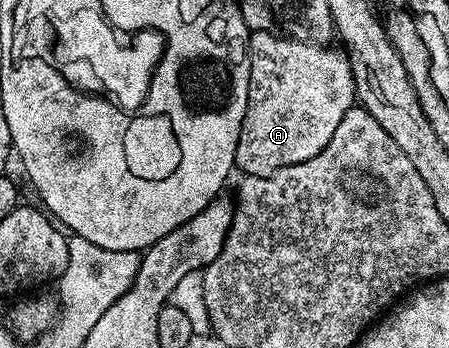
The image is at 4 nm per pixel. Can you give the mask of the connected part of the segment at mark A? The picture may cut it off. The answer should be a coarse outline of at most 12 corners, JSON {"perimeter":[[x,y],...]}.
{"perimeter":[[250,33],[235,168],[320,154],[356,103],[330,47]]}

